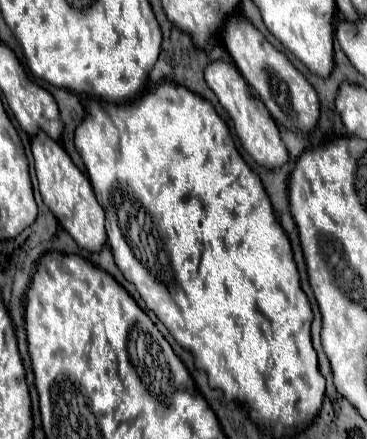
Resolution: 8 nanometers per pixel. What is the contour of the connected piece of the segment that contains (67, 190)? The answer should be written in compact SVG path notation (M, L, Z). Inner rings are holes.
M38 133L32 139L32 155L34 155L34 167L38 177L38 189L42 193L42 199L46 207L54 213L58 223L72 235L72 239L86 251L100 251L106 243L106 229L104 229L104 211L98 205L92 185L86 175L72 163L68 153L60 143L46 137L44 133Z

